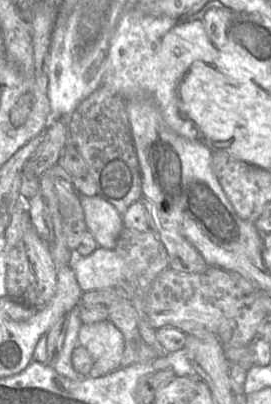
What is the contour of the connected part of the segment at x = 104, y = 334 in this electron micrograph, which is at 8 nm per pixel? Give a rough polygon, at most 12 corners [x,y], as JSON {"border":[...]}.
{"border":[[109,319],[81,323],[88,376],[121,366],[124,338]]}

